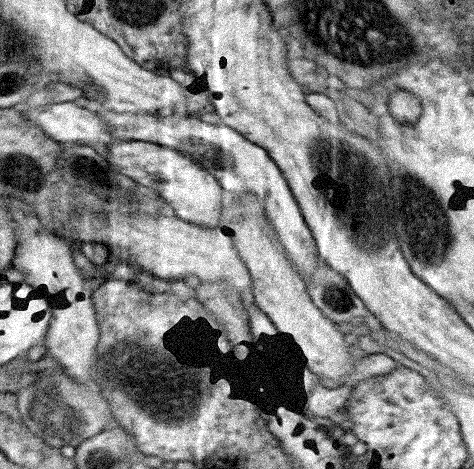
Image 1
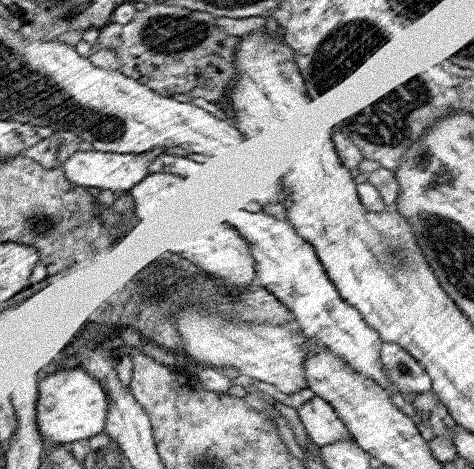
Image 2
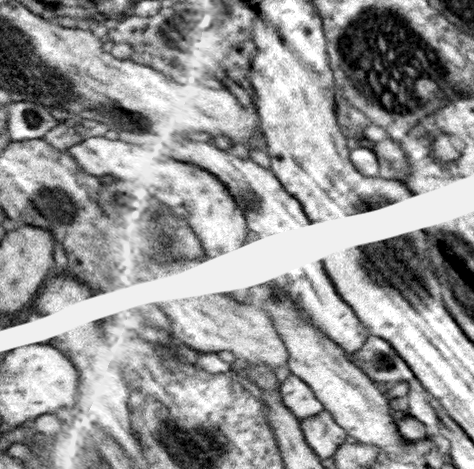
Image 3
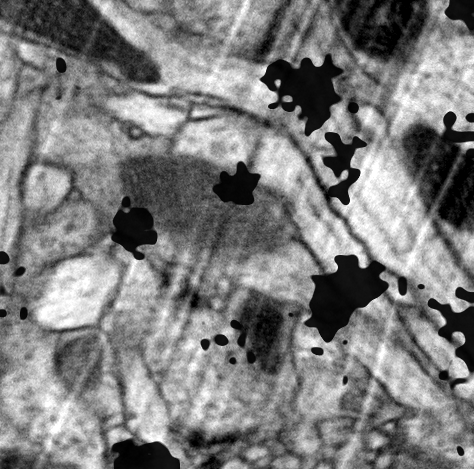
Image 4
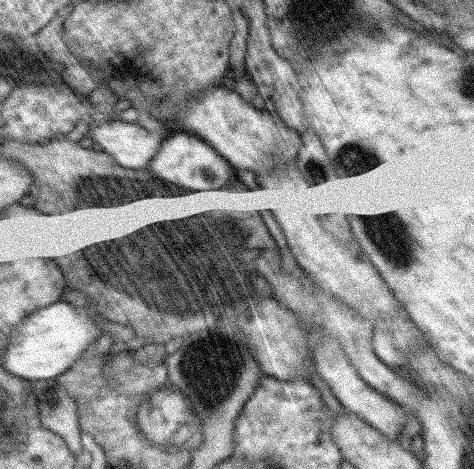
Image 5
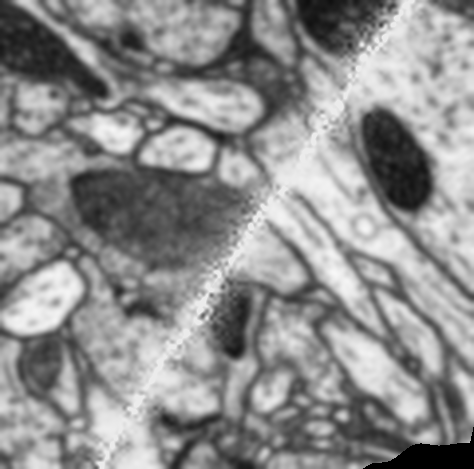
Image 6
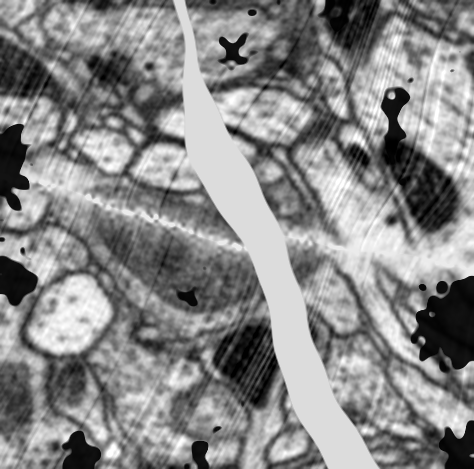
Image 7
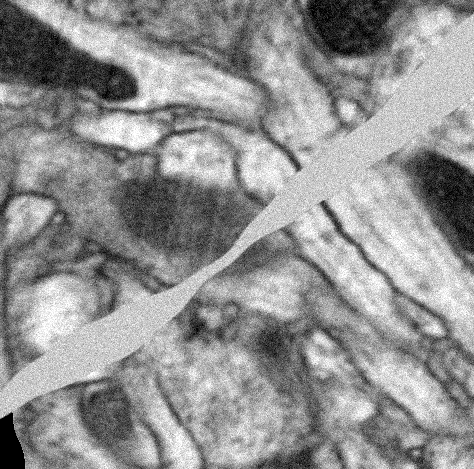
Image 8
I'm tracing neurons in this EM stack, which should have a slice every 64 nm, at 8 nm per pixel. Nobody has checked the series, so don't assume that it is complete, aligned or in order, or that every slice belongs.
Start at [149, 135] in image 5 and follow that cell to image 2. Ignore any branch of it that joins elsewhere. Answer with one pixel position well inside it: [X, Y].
[110, 170]

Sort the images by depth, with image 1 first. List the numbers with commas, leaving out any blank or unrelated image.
1, 3, 2, 8, 4, 6, 7, 5

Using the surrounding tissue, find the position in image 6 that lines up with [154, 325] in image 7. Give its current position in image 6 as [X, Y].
[129, 292]

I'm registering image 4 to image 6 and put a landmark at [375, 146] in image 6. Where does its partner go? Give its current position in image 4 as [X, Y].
[418, 156]

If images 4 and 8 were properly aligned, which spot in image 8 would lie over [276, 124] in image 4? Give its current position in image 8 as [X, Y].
[259, 132]

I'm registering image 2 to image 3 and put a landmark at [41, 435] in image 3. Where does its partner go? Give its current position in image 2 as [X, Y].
[76, 460]

